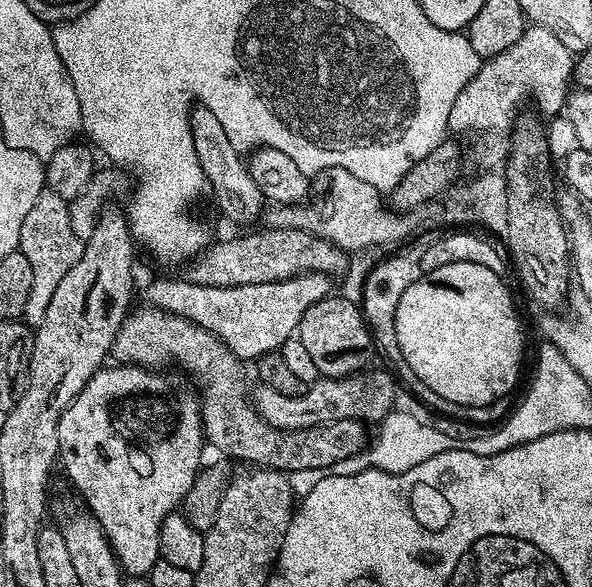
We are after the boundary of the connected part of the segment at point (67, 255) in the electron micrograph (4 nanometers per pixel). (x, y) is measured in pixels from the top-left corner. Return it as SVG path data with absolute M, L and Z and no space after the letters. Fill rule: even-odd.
M45 189L38 201L34 201L30 213L26 213L26 221L22 221L18 250L24 254L26 261L30 261L30 270L34 273L30 284L30 297L26 297L26 309L22 319L33 329L42 325L42 317L46 317L46 309L62 277L66 277L66 273L70 273L70 269L78 265L78 257L82 257L84 252L85 240L80 239L70 225L68 205L69 200Z

